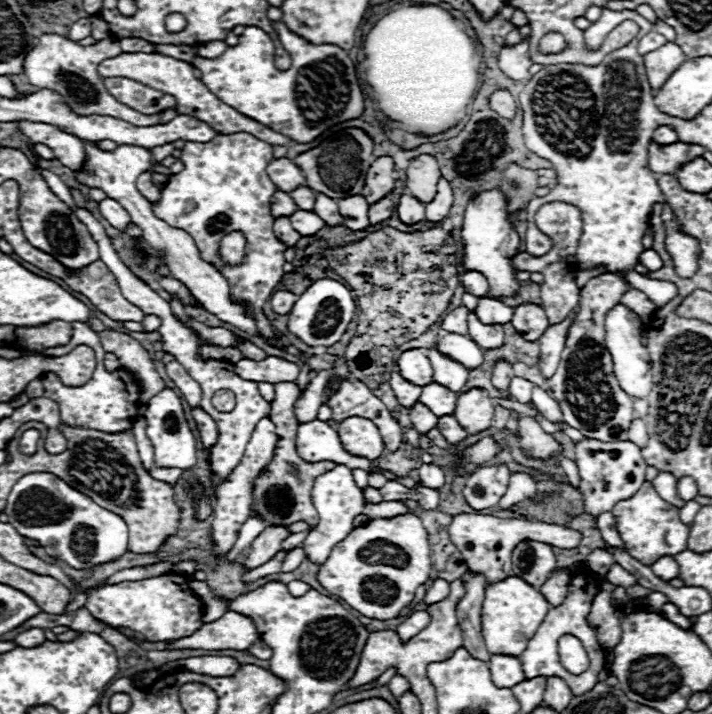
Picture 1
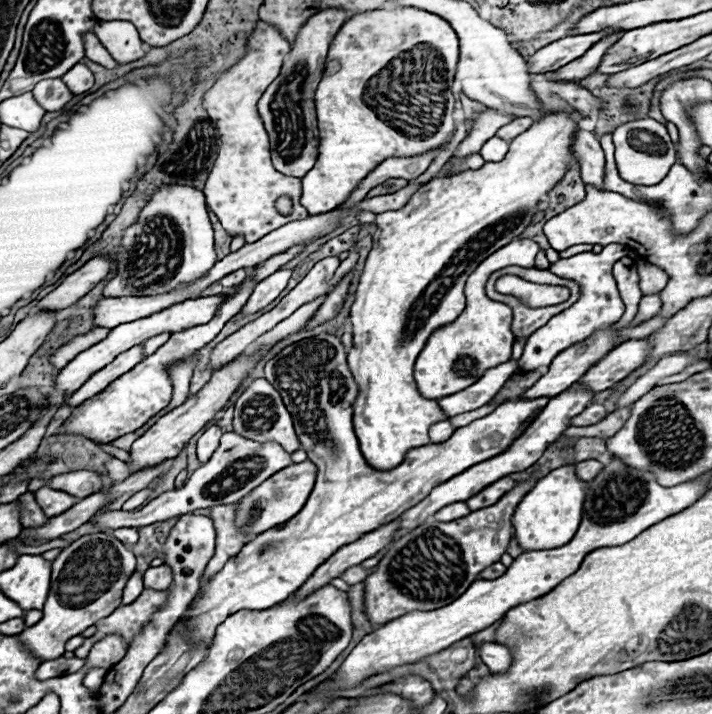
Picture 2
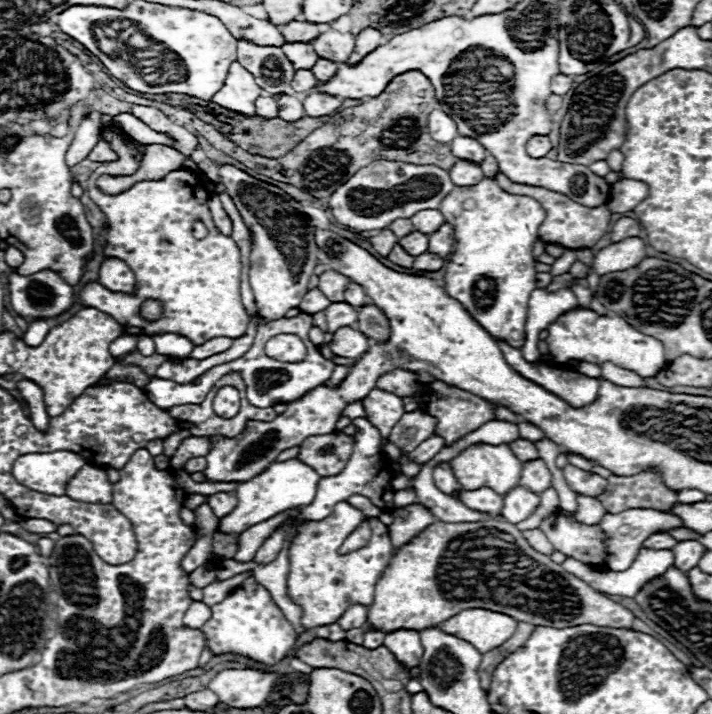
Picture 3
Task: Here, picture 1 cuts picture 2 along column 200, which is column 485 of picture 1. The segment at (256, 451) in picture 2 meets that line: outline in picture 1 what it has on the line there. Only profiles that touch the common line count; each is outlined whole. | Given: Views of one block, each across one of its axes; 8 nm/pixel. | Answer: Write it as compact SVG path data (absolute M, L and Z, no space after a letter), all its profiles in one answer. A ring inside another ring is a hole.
M490 464L474 470L464 486L464 498L474 510L492 508L506 494L510 470L506 464Z

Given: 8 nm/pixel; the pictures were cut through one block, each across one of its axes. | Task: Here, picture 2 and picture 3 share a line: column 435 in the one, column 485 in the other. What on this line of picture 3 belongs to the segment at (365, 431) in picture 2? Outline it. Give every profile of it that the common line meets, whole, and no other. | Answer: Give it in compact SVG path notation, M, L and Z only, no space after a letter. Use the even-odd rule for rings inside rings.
M488 178L472 188L456 186L442 200L440 212L456 236L456 246L444 274L448 296L454 296L490 336L522 348L528 298L536 290L532 246L546 212L534 198L508 194ZM434 380L430 384L422 384L422 392L424 390L430 396L430 402L426 404L426 414L430 414L430 416L434 416L438 420L438 424L434 428L434 434L446 438L446 444L444 446L454 444L460 438L464 438L466 434L470 434L476 428L480 428L482 424L496 420L496 414L494 414L496 404L486 402L482 398L474 398L474 394L470 394L466 390L460 390L460 388L452 386L452 384L446 384L442 380Z

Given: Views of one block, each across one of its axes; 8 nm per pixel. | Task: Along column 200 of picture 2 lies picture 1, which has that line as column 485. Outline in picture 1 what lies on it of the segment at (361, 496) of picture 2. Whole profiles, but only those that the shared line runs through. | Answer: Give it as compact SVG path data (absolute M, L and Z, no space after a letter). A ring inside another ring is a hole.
M510 576L506 580L500 580L498 584L486 586L486 598L482 606L482 634L488 652L520 656L526 650L528 640L536 634L548 610L550 602L534 586L526 584L526 580L518 576Z

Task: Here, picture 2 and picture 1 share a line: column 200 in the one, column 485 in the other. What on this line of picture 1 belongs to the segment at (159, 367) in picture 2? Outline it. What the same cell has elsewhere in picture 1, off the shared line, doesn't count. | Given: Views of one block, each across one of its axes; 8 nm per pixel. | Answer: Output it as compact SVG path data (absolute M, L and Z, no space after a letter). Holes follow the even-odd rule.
M474 312L468 314L468 336L480 348L498 348L504 342L504 330L498 324L482 324Z

